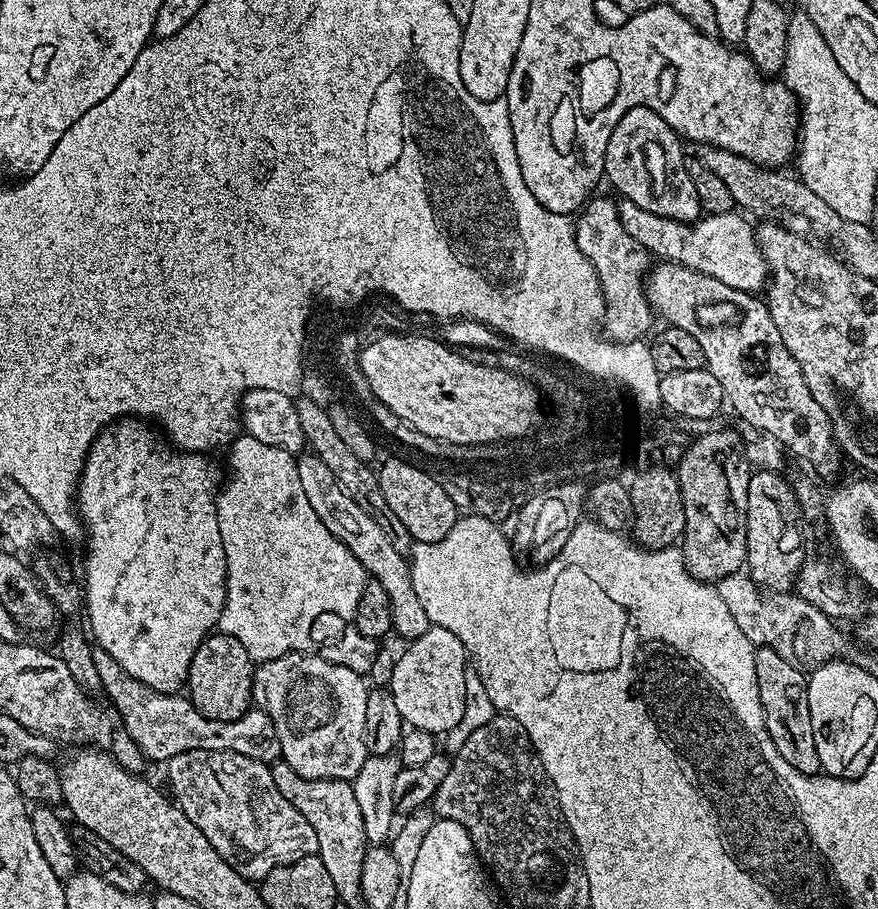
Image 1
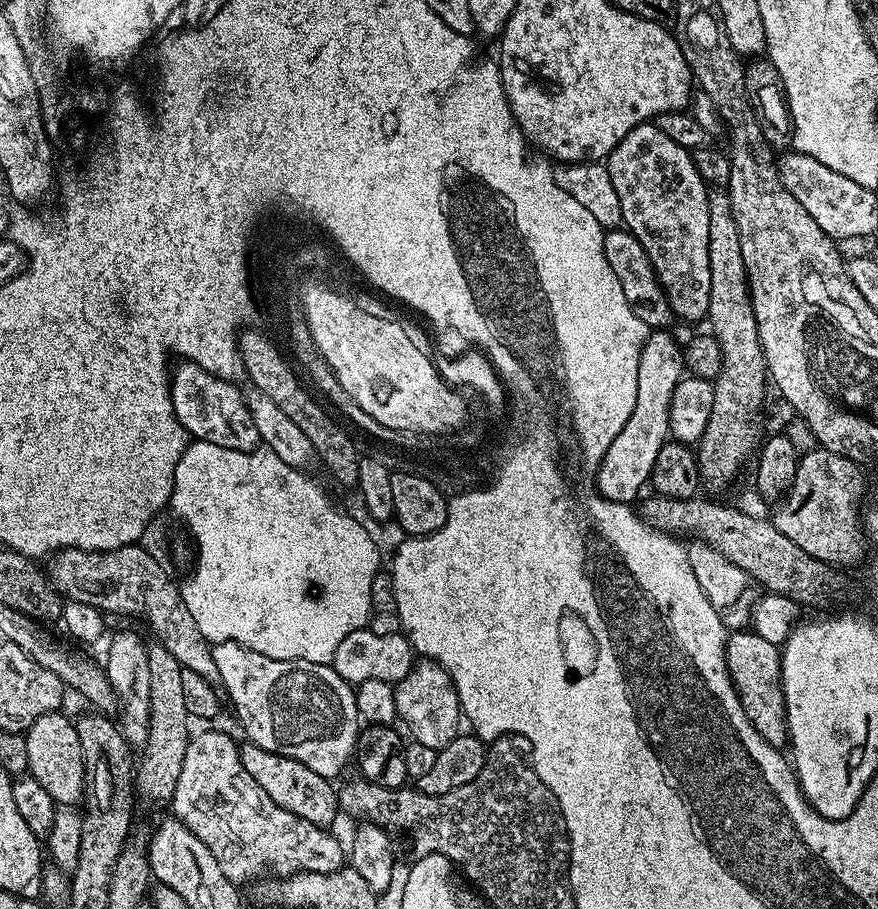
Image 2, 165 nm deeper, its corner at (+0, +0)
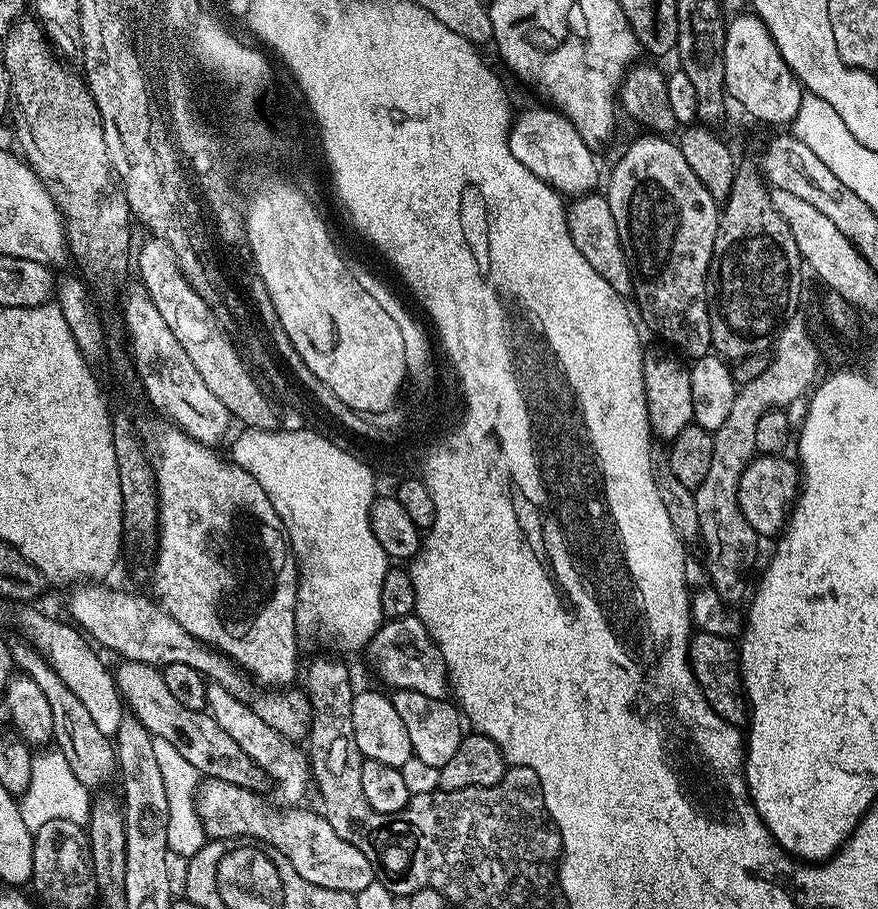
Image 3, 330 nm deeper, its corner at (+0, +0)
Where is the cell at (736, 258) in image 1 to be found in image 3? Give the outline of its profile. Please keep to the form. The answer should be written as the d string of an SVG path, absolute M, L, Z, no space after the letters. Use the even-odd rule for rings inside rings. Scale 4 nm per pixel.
M528 108L513 119L508 130L510 154L530 174L534 174L542 182L546 182L557 192L568 198L575 198L589 192L597 191L596 183L600 180L600 168L596 165L597 153L586 142L582 142L582 134L574 126L570 118L566 118L555 108Z

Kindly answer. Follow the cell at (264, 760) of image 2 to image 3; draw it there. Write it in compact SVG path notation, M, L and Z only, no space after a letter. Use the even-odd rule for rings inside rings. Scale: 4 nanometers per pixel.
M124 660L120 665L115 665L114 677L116 689L122 693L131 711L132 708L136 711L133 712L135 719L146 726L152 737L166 738L201 777L230 782L243 788L259 789L262 773L250 754L246 754L246 750L242 750L242 746L238 746L238 742L234 742L234 738L230 738L230 734L226 734L226 730L222 730L222 726L218 726L218 722L214 722L207 711L186 710L182 702L172 697L164 681L164 673L157 665Z

